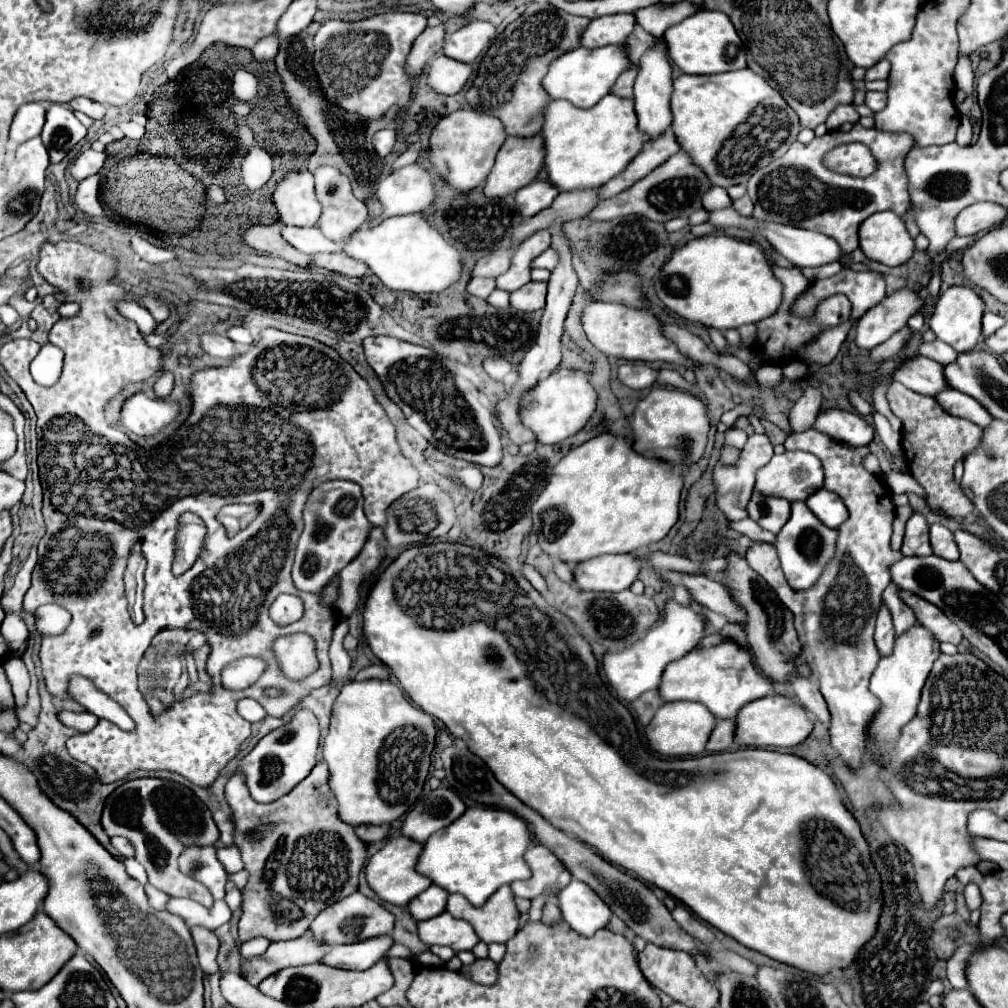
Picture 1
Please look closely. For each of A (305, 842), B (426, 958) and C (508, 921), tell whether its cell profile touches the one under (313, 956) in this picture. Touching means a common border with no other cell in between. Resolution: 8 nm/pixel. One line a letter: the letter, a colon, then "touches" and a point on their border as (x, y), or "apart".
A: touches (289, 939)
B: apart
C: apart

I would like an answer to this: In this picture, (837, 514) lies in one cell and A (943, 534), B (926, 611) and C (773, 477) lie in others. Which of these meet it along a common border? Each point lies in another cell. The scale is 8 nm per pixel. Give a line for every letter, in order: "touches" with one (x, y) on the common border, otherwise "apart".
A: apart
B: apart
C: touches (813, 493)

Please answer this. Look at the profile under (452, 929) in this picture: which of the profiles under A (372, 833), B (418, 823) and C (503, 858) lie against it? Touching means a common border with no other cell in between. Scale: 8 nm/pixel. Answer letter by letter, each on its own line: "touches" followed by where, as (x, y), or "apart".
A: apart
B: apart
C: apart

